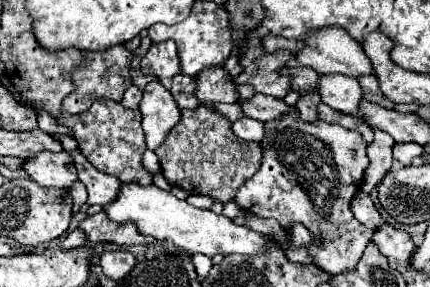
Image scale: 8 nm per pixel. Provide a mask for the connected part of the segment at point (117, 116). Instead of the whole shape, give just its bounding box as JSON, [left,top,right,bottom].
[56,99,152,185]

